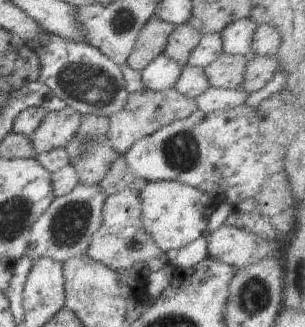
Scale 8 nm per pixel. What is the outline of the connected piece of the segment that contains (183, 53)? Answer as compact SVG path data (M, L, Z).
M187 23L175 25L169 34L164 55L172 58L178 66L189 64L192 51L198 46L203 34Z

